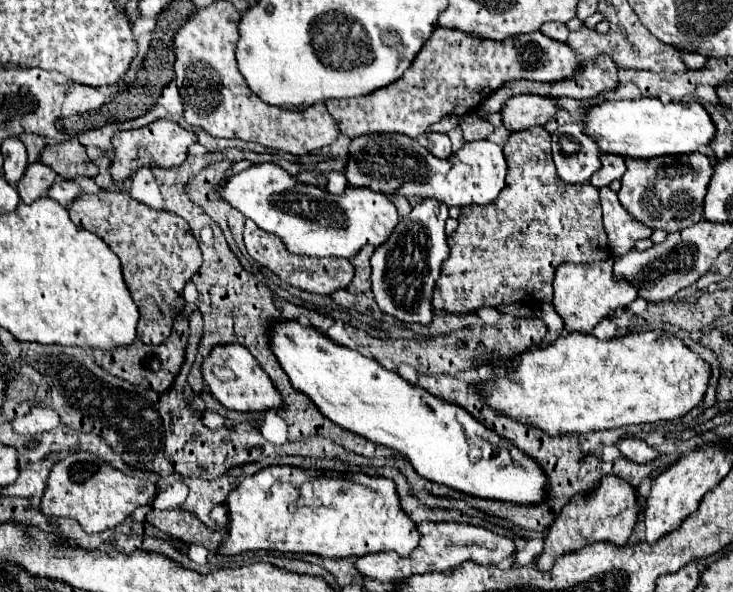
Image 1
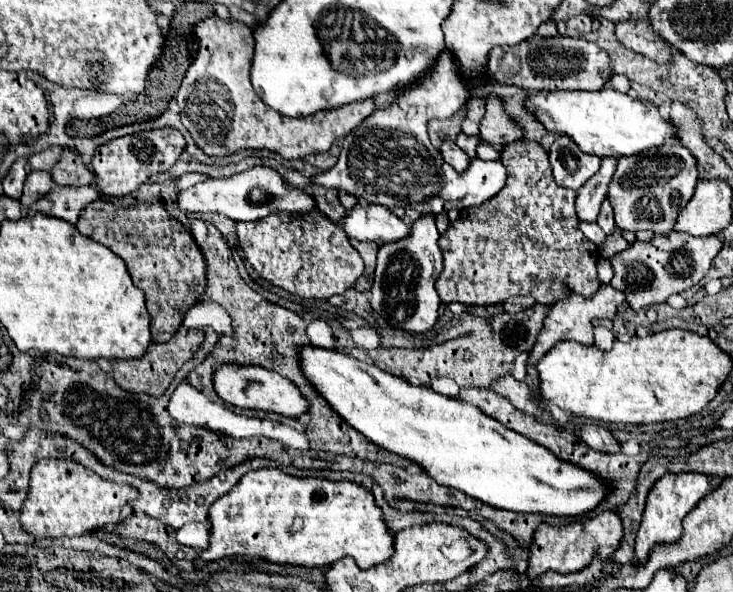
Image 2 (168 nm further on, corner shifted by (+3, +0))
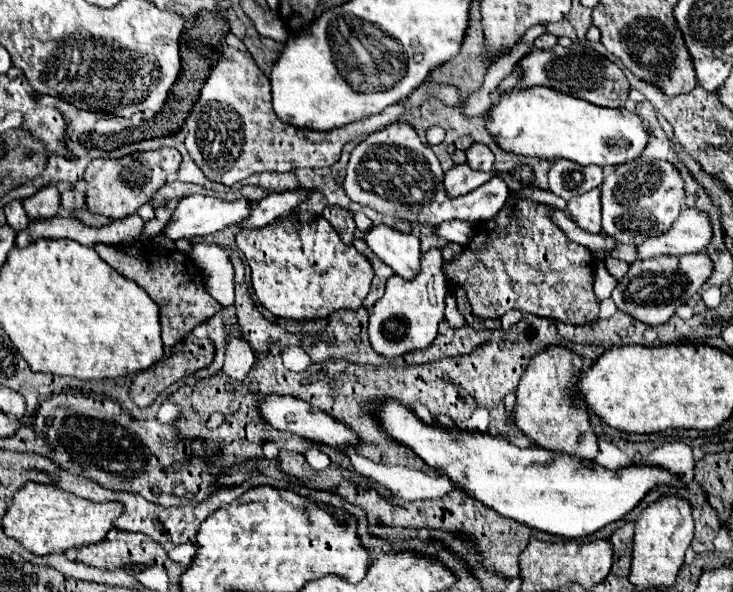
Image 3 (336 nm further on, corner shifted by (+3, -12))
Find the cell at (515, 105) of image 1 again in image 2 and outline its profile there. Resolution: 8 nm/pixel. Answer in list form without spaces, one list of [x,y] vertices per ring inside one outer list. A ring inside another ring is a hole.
[[[489,96],[487,112],[481,120],[481,142],[487,142],[491,146],[505,146],[519,140],[521,136],[523,128],[505,114],[501,100],[497,96]]]

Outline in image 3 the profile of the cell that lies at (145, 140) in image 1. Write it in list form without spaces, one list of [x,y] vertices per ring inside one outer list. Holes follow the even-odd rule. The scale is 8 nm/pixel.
[[[159,148],[149,152],[133,152],[117,160],[91,160],[85,170],[87,208],[91,212],[111,216],[115,220],[137,212],[167,182],[167,174],[179,170],[181,154],[175,148]]]

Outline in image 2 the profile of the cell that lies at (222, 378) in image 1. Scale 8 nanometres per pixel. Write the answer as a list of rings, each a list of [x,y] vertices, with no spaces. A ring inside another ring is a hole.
[[[223,364],[223,368],[215,370],[213,376],[213,384],[217,394],[237,406],[237,408],[251,408],[251,410],[265,410],[265,412],[275,412],[287,418],[299,418],[301,414],[307,414],[309,404],[305,400],[305,396],[299,392],[299,388],[285,376],[271,372],[267,368],[255,368],[255,366],[247,366],[247,368],[239,368],[237,364]]]

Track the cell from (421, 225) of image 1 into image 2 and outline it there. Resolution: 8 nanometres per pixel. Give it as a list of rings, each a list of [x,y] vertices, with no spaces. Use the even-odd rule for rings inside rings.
[[[423,216],[411,226],[411,236],[393,244],[383,244],[377,256],[375,282],[371,288],[371,308],[397,330],[413,334],[427,332],[439,318],[441,298],[435,290],[435,282],[443,270],[443,256],[437,246],[439,232],[433,216]]]

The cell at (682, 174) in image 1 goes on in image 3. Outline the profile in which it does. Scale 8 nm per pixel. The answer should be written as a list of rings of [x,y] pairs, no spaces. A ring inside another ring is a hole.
[[[639,160],[621,164],[611,176],[603,180],[601,204],[603,204],[603,230],[621,244],[639,246],[643,240],[659,236],[671,228],[681,212],[685,200],[683,178],[679,170],[667,160]]]

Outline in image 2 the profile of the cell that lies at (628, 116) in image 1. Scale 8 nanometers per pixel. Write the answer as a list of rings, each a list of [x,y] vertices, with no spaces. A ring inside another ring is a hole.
[[[603,88],[603,92],[531,92],[525,100],[525,108],[549,132],[569,136],[583,152],[599,158],[639,154],[647,148],[661,146],[665,138],[673,136],[671,122],[663,120],[651,102],[633,100],[611,88]]]

